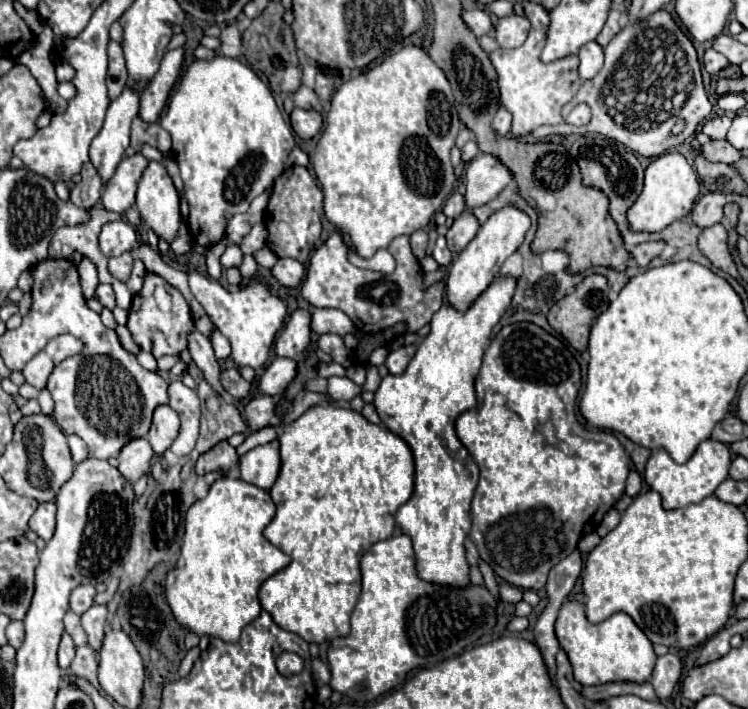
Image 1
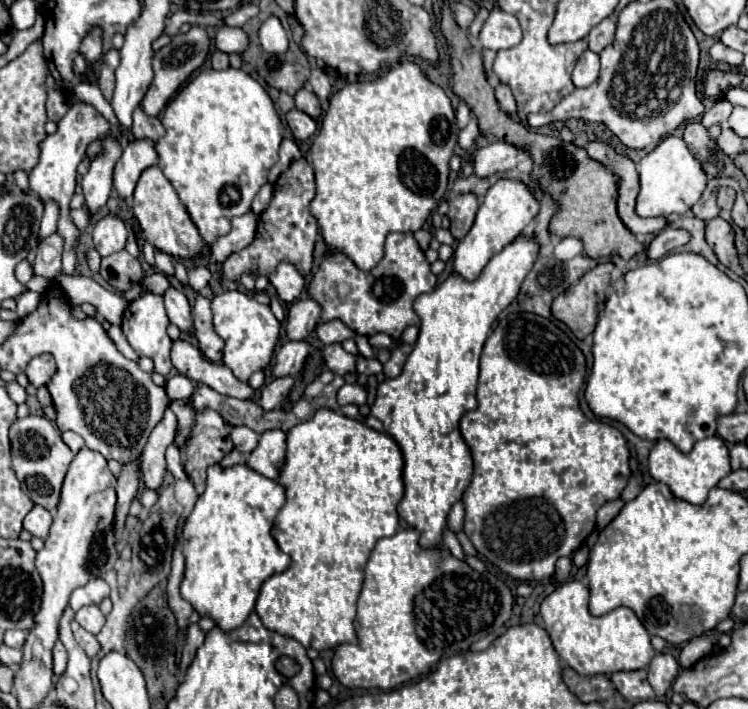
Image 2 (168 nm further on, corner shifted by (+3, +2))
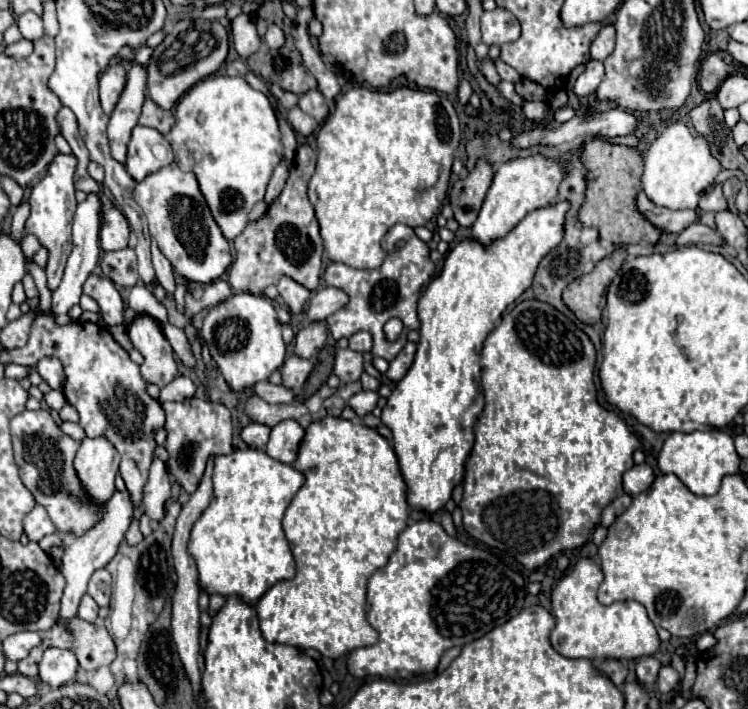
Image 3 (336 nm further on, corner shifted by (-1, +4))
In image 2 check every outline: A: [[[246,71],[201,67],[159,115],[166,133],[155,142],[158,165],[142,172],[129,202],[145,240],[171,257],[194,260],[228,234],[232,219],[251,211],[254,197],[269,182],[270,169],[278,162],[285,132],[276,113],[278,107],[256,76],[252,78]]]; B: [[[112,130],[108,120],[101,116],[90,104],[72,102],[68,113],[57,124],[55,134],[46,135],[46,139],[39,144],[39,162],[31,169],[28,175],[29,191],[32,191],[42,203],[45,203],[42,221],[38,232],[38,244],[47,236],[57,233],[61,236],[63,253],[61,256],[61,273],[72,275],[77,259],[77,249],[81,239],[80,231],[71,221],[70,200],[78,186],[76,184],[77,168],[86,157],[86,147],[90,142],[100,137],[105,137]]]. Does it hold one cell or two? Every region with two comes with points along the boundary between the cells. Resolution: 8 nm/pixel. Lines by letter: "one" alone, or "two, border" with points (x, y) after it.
A: two, border (158, 165), (181, 199), (190, 219), (197, 228), (201, 240), (207, 246)
B: two, border (45, 203), (52, 200), (57, 206), (56, 232)

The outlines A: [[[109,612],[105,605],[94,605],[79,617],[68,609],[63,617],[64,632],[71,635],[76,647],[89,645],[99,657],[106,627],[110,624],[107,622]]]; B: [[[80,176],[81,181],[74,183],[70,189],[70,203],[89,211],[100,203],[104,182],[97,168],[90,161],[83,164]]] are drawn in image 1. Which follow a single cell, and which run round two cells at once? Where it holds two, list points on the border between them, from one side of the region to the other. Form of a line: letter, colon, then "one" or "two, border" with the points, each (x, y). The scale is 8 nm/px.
A: two, border (80, 617), (80, 623), (86, 634), (88, 644)
B: one

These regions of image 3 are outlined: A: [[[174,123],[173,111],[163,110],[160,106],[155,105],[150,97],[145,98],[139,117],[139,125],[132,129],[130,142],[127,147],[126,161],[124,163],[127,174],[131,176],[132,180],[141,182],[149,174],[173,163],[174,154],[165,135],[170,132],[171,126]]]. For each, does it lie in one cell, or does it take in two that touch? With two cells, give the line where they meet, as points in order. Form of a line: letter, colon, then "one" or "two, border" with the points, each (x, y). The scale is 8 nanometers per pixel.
A: two, border (139, 125), (154, 127), (164, 135)

